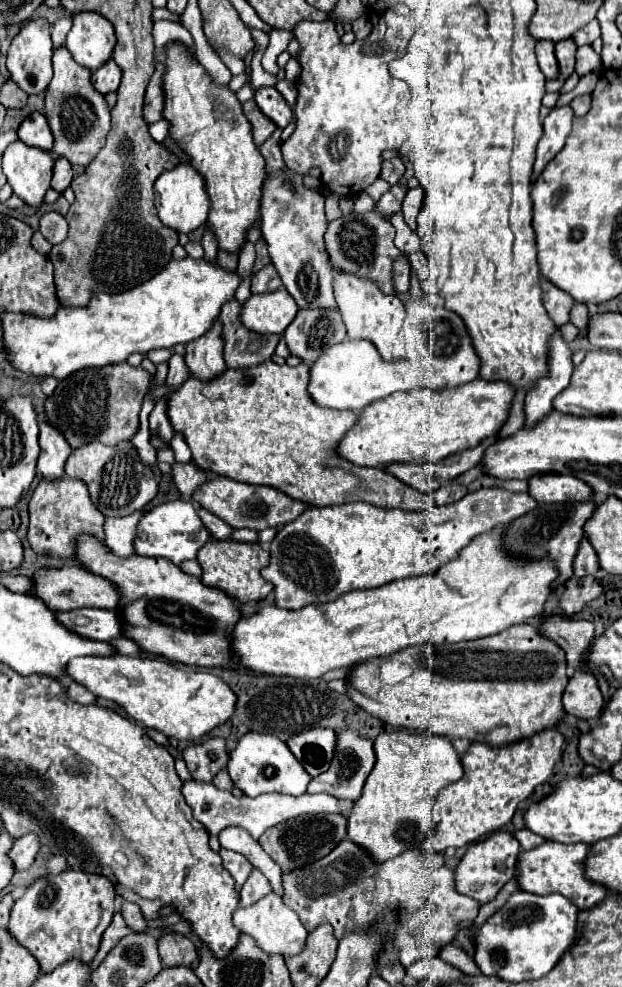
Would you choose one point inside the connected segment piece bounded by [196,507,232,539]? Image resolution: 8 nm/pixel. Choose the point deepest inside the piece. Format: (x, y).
(218, 529)

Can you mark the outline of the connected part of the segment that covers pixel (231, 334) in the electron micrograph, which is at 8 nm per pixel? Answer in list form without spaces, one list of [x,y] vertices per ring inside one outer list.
[[[236,299],[222,305],[222,337],[224,337],[224,361],[228,367],[254,367],[268,361],[282,335],[260,335],[242,327],[238,319],[240,303]]]

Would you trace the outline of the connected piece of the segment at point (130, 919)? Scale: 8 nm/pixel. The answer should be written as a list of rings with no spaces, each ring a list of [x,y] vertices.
[[[124,901],[122,903],[122,909],[120,909],[126,925],[132,929],[132,931],[144,931],[146,929],[146,921],[140,913],[140,907],[136,903],[130,903],[130,901]]]

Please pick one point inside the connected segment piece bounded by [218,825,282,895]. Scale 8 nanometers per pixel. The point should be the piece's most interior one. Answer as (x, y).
(235, 838)

